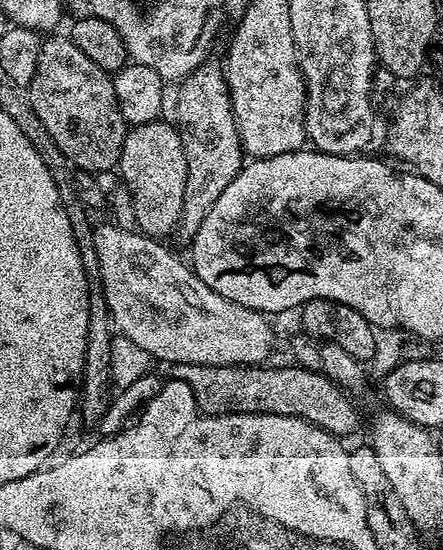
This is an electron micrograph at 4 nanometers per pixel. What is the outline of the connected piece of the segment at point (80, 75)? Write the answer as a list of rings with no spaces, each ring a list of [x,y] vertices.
[[[49,36],[42,41],[39,65],[35,67],[35,80],[31,80],[27,88],[30,106],[43,122],[51,139],[62,150],[66,160],[78,171],[96,176],[100,170],[114,169],[120,163],[127,123],[123,120],[123,112],[119,112],[119,100],[115,100],[111,75],[99,68],[99,64],[94,64],[87,56],[83,56],[83,52],[75,48],[68,36],[53,37],[57,36]]]

